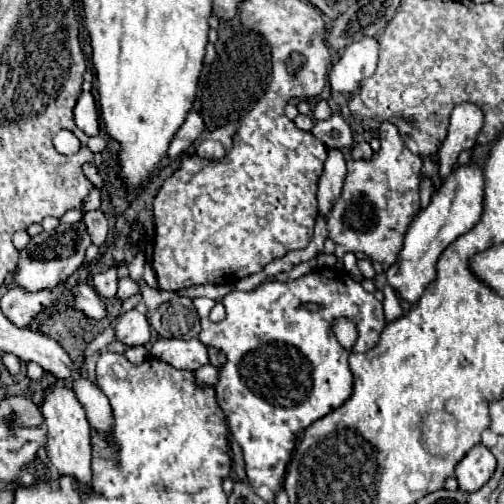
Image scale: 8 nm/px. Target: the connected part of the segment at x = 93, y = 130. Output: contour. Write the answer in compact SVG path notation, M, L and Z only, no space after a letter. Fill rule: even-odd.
M82 91L82 95L78 97L78 103L74 107L74 123L88 137L98 135L100 131L98 111L96 111L96 101L90 91Z

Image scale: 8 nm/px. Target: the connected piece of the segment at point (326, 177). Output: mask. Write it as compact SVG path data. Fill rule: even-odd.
M328 149L328 159L324 163L324 173L318 181L318 209L322 215L328 215L330 213L330 207L336 203L340 191L342 191L342 185L344 185L344 177L346 177L346 157L340 149Z

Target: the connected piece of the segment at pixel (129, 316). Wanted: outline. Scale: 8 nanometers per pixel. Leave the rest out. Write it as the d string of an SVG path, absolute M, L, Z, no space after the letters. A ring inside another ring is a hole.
M138 309L126 311L118 319L118 323L114 327L114 335L116 335L116 341L120 341L128 347L146 345L150 341L150 325L148 325L146 315L140 313Z

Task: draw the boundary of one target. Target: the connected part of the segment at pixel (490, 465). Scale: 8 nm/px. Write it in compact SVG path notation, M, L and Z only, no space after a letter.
M474 445L456 465L456 479L462 491L478 491L494 473L496 459L484 445Z

